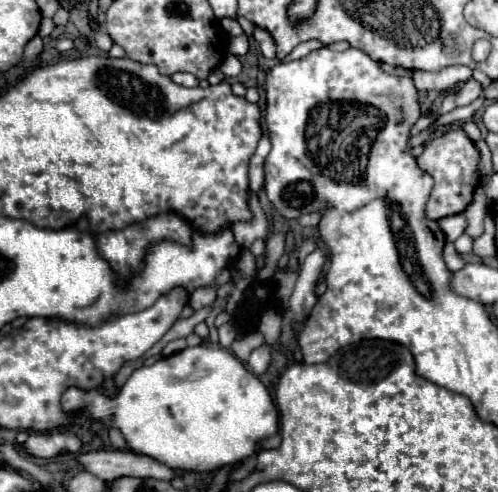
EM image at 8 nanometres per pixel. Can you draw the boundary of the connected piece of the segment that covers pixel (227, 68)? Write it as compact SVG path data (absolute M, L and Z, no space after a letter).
M227 54L225 60L223 60L223 64L221 64L221 72L225 74L225 78L233 78L233 76L237 76L237 74L241 72L241 62L237 60L237 56Z

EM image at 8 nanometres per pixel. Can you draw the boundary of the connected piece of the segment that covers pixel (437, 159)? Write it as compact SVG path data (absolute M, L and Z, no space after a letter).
M461 128L445 132L443 136L429 140L423 154L417 158L417 164L435 178L431 198L427 202L427 218L439 220L445 216L453 216L453 214L463 212L469 206L475 188L481 182L481 176L477 172L479 152L473 140Z

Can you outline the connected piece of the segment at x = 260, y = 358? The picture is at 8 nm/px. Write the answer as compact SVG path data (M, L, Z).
M263 344L261 348L251 352L251 358L249 358L247 364L249 364L249 368L255 376L261 376L269 368L269 360L271 360L271 350L269 350L267 344Z

